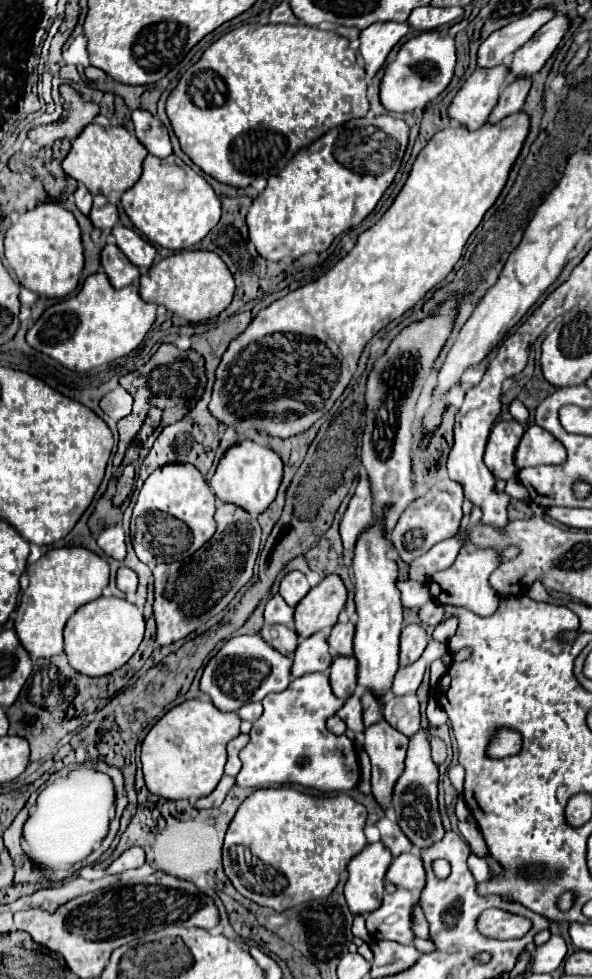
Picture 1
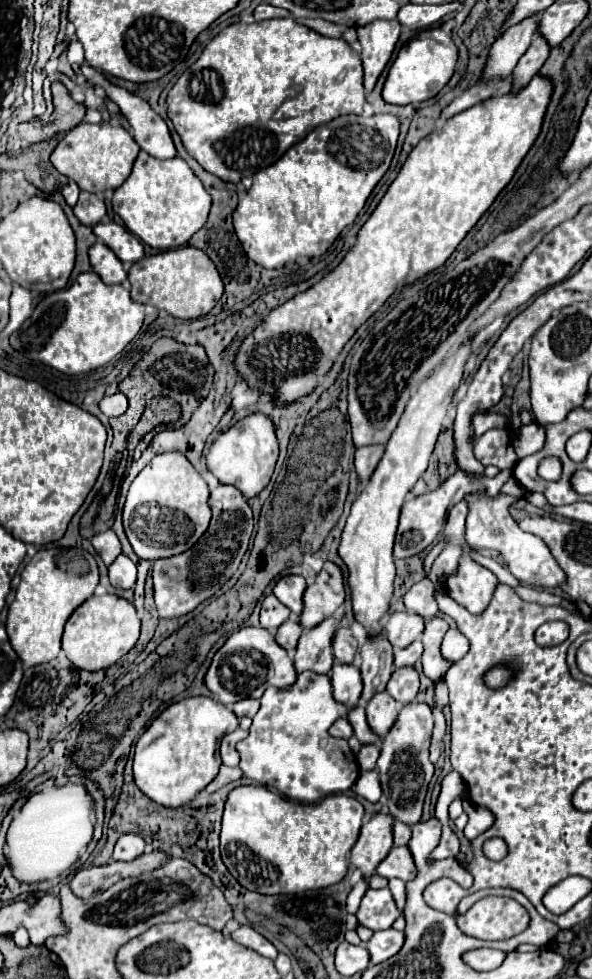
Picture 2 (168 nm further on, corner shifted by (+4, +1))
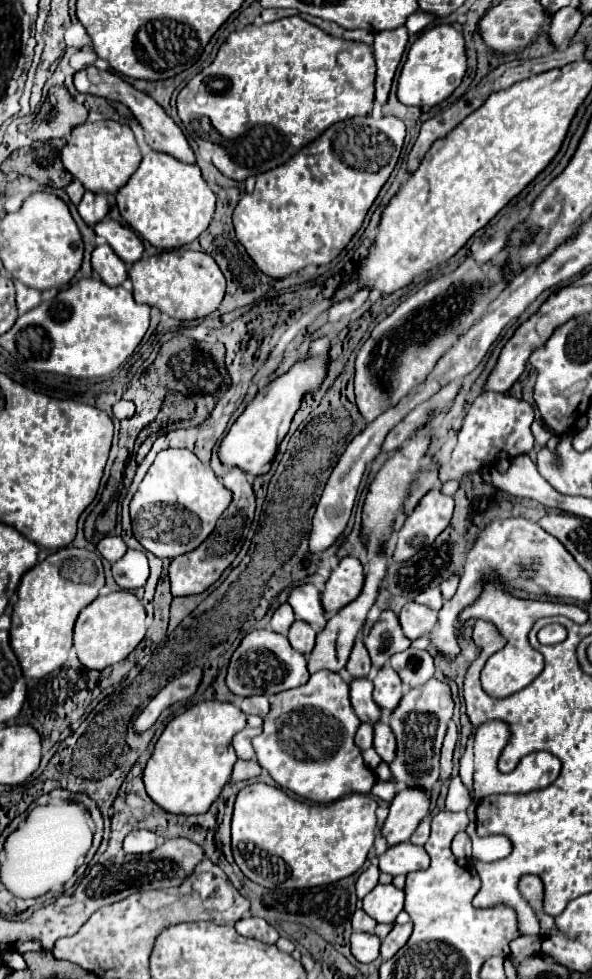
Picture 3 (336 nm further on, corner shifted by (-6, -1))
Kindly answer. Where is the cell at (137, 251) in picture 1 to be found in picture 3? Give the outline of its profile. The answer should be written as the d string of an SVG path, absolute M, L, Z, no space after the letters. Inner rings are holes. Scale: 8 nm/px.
M104 219L100 221L96 227L94 227L96 235L104 237L106 243L114 249L114 253L126 263L126 265L132 265L134 261L138 261L144 253L144 245L142 245L142 239L130 229L130 227L124 227L120 225L118 221L112 221L112 219Z

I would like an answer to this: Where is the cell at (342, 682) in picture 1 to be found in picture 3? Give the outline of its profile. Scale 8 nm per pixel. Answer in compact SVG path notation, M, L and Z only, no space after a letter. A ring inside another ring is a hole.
M354 679L350 685L350 701L362 723L374 725L380 721L382 709L372 699L372 681L370 679Z

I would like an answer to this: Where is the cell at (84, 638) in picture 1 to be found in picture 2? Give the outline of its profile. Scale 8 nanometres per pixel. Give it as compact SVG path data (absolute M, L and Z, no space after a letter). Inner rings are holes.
M92 595L68 619L62 635L62 649L66 657L86 671L98 671L114 665L138 641L140 619L130 601L116 595Z

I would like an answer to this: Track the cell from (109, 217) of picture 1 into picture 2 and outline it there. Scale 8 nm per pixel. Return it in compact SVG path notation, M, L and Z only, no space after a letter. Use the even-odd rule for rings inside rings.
M80 193L80 199L74 207L74 215L88 227L98 225L106 217L106 203L100 195L94 193Z

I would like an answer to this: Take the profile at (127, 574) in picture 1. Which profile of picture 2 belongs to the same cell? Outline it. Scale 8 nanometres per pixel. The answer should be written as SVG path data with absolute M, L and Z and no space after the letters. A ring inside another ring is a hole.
M118 555L118 559L108 567L108 575L114 587L132 589L136 583L136 565L126 555Z

